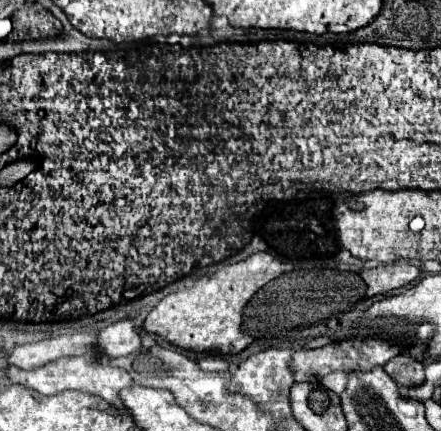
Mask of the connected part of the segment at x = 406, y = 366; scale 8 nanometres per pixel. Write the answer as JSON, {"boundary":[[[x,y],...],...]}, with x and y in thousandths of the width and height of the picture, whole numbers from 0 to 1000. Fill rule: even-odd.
{"boundary":[[[900,824],[878,842],[873,865],[900,884],[900,893],[914,898],[946,898],[964,884],[964,856],[959,842],[932,833],[927,824]]]}

